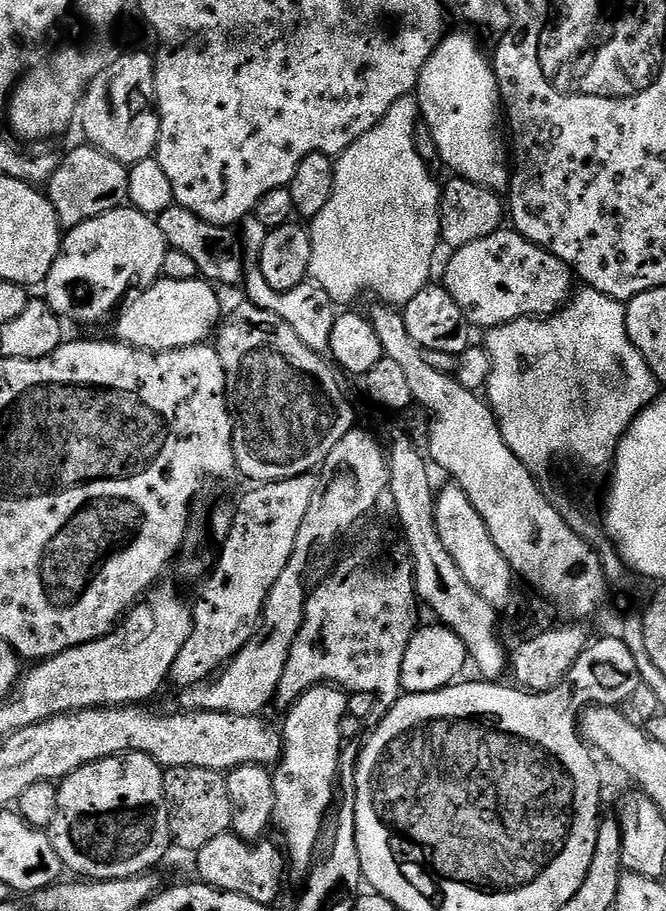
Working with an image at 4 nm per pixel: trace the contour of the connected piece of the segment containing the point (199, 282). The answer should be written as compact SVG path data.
M161 278L155 284L143 289L137 300L129 299L119 309L115 317L115 320L117 319L115 339L121 344L132 344L136 348L145 348L151 352L189 348L195 344L205 343L217 331L222 320L220 300L216 297L215 290L217 291L203 278L186 282Z

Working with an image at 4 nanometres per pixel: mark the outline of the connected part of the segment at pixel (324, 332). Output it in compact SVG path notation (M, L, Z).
M254 214L242 221L243 228L244 278L242 289L244 288L245 294L248 295L245 296L247 303L258 306L262 310L270 310L270 314L278 314L278 318L282 318L282 322L286 322L286 326L290 326L290 330L294 330L294 334L298 334L298 338L302 338L302 342L306 342L306 346L310 346L310 350L321 354L327 353L330 346L330 334L334 334L334 322L338 315L336 301L330 298L330 294L326 294L326 290L315 286L301 286L285 292L274 290L270 286L270 282L266 282L266 278L262 278L260 269L260 251L262 242L266 242L269 228L262 226L262 222L258 222L258 218Z

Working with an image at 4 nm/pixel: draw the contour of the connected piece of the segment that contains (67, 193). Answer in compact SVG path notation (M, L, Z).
M87 142L81 145L81 148L63 153L58 170L54 170L46 185L47 198L64 230L82 226L82 222L90 222L90 218L98 218L98 214L106 214L128 204L129 165L110 158L110 154L93 148Z

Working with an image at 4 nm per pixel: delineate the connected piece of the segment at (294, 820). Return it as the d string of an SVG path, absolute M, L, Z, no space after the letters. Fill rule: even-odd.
M329 683L318 684L306 690L288 709L288 717L282 723L284 755L272 772L274 782L274 821L275 831L280 831L283 851L287 863L296 872L308 874L313 871L317 859L316 847L324 832L324 819L329 819L338 800L338 781L340 776L340 747L346 744L342 734L342 722L348 717L349 693Z

